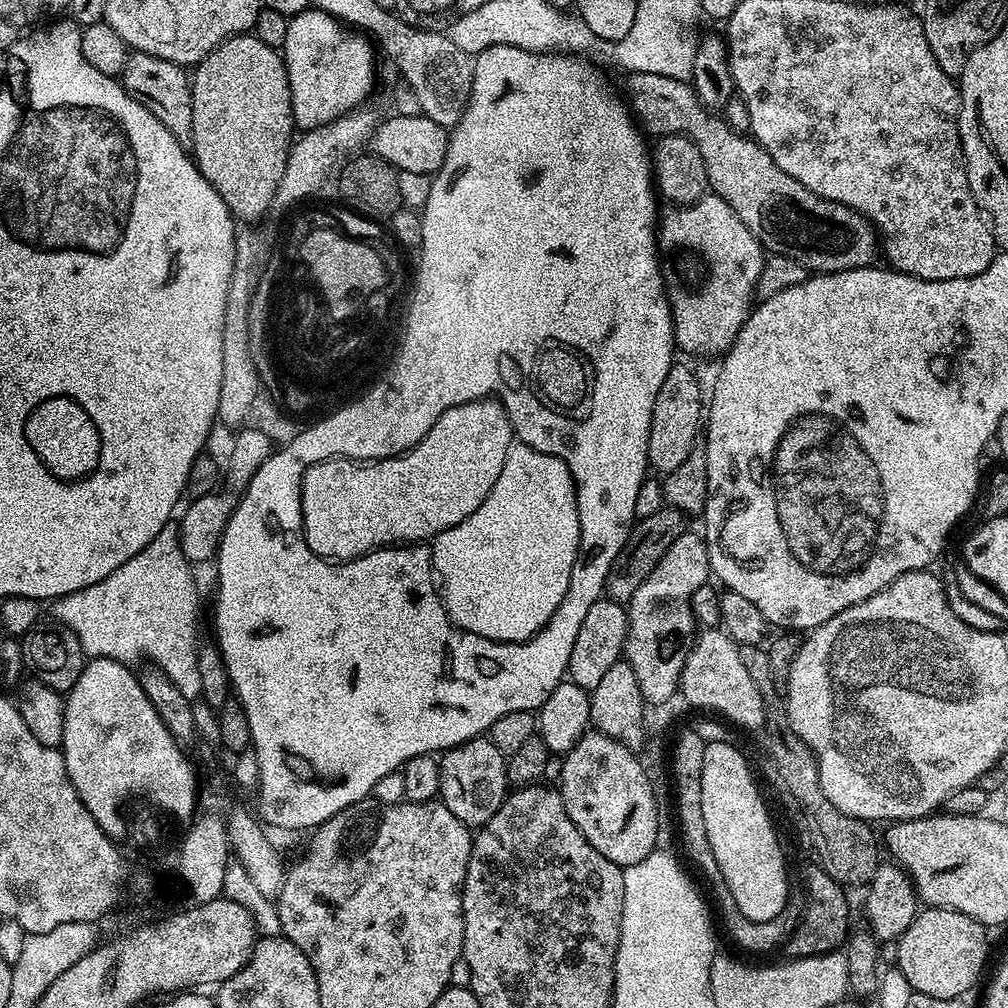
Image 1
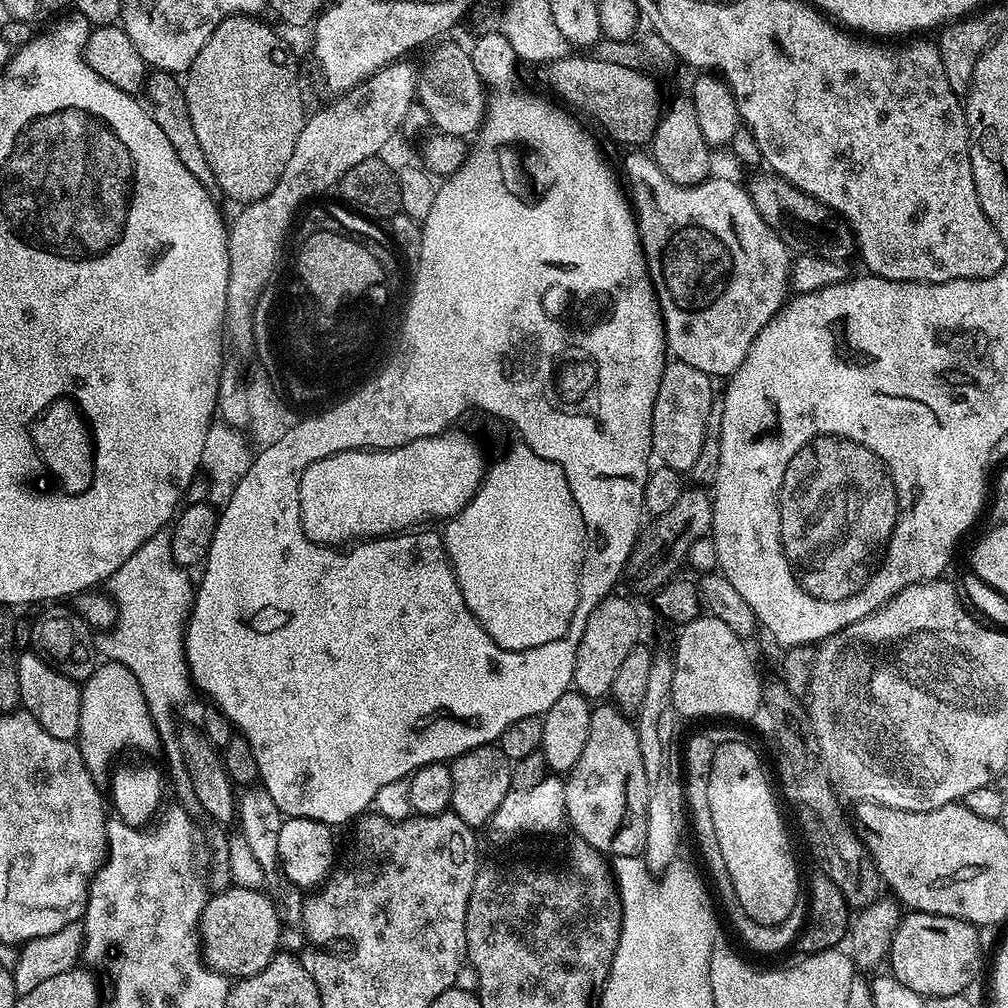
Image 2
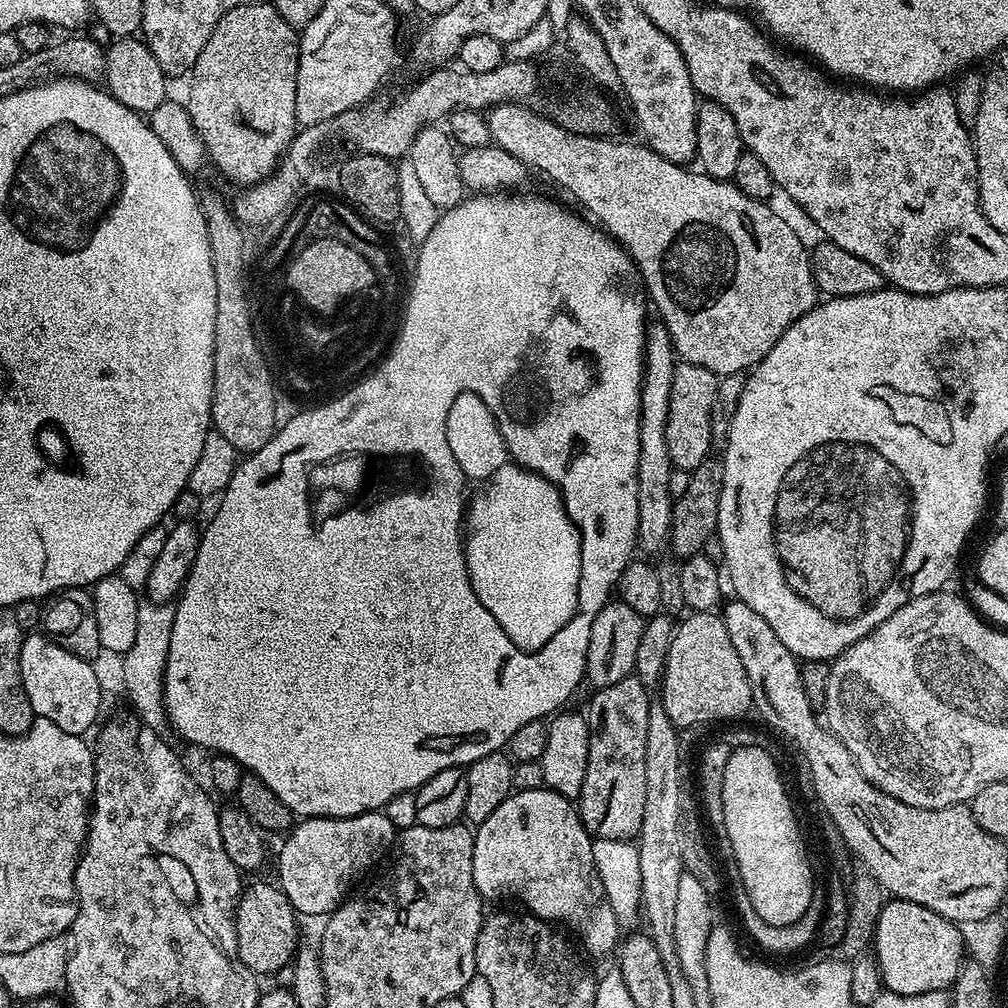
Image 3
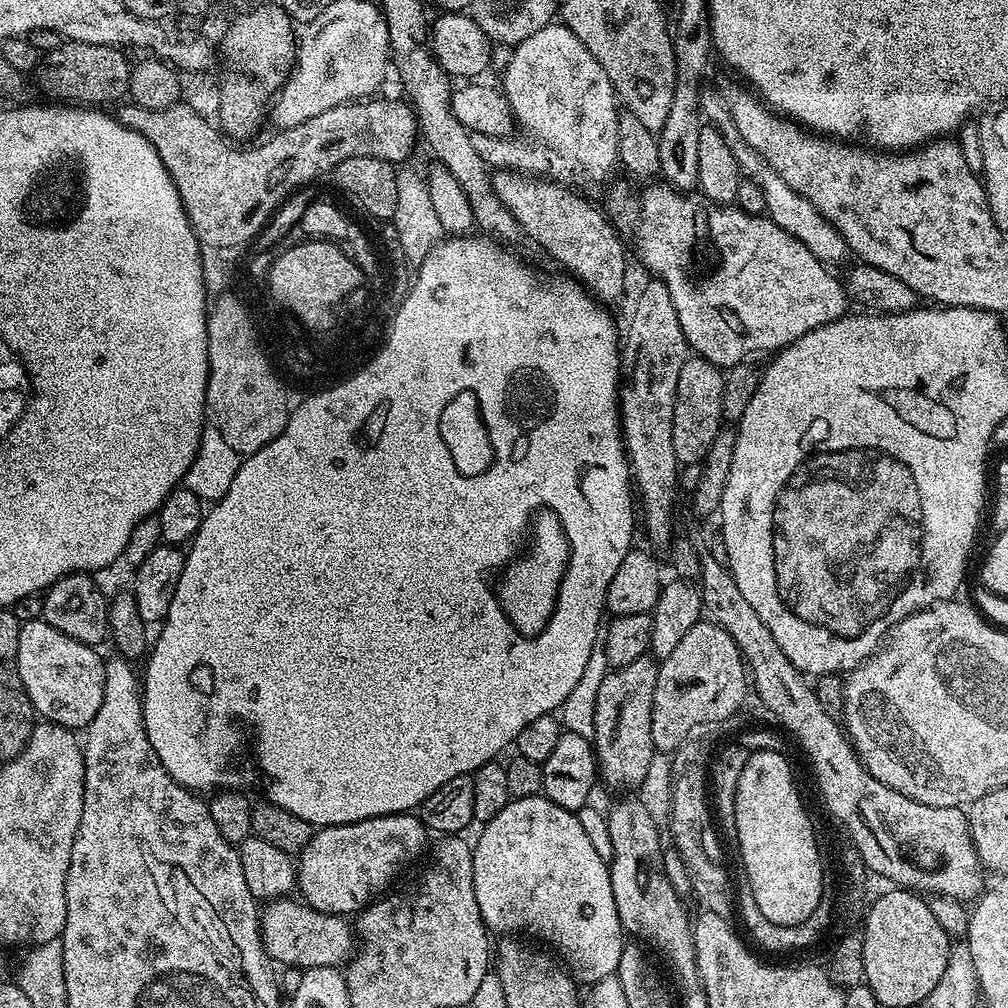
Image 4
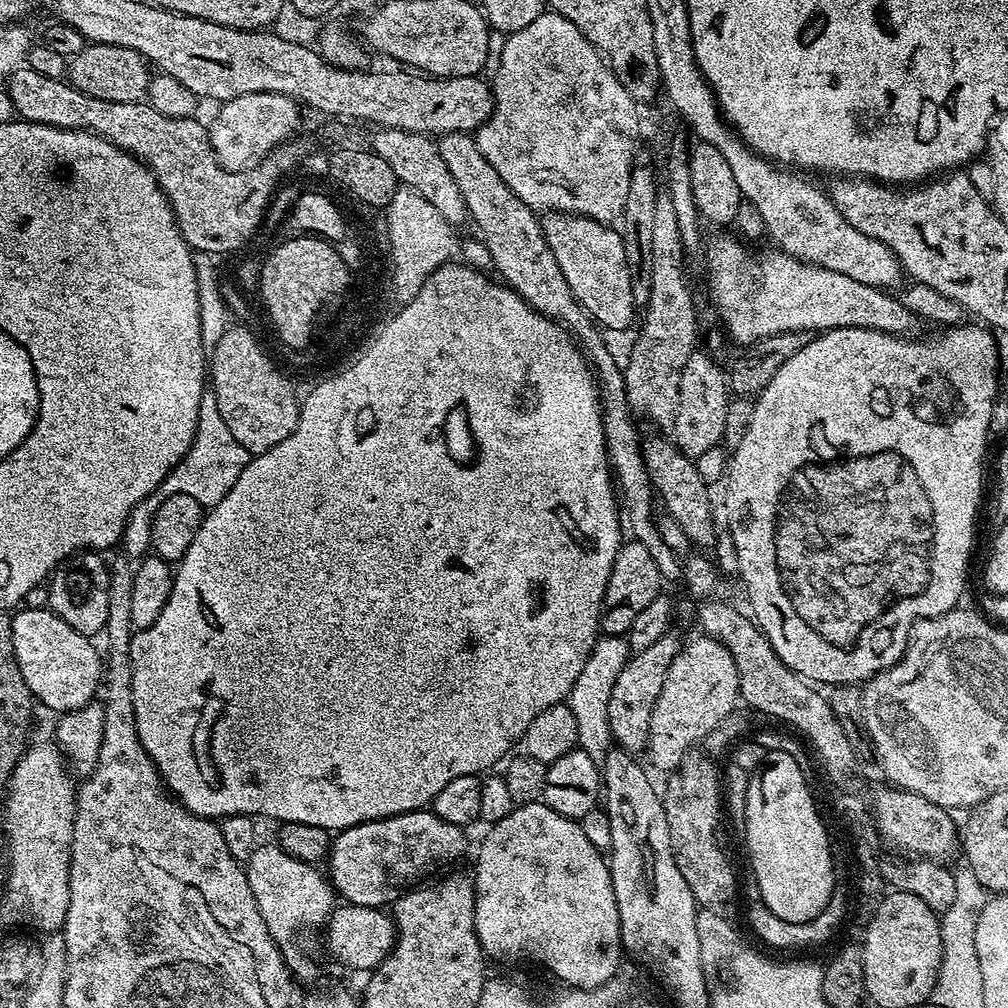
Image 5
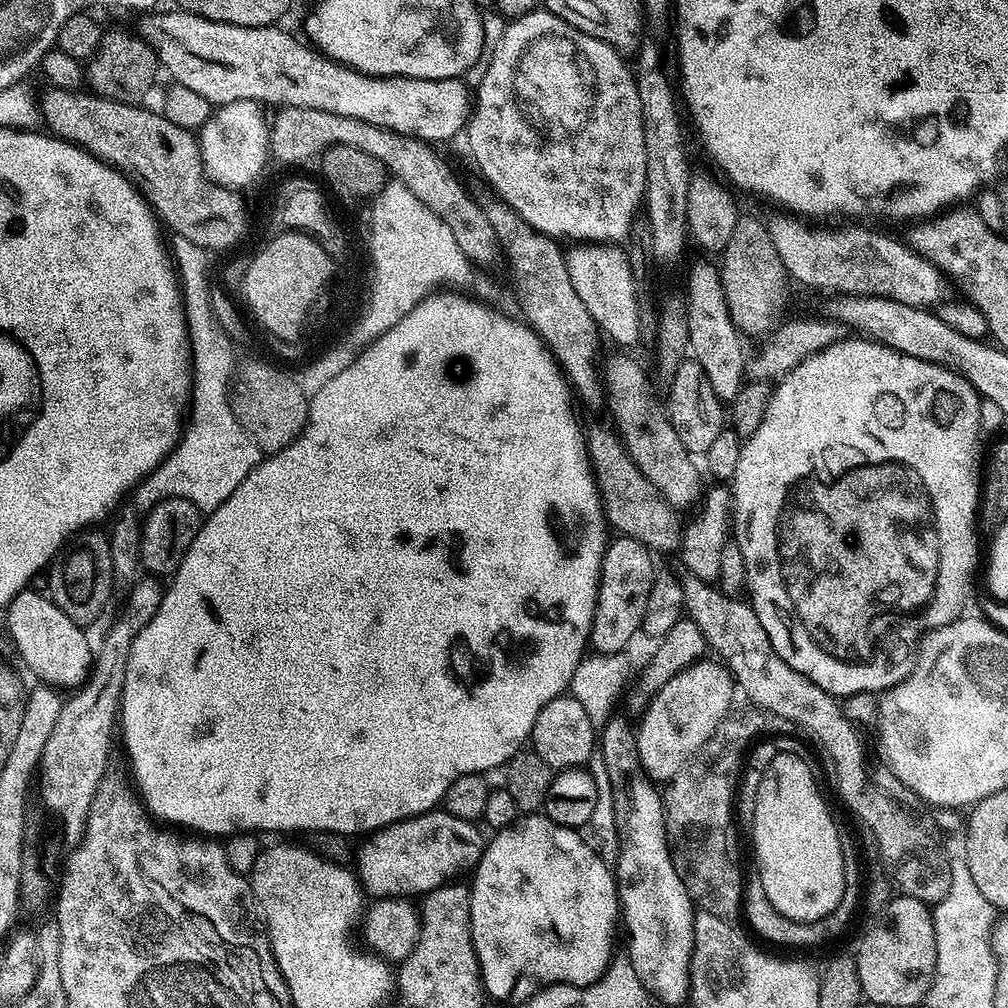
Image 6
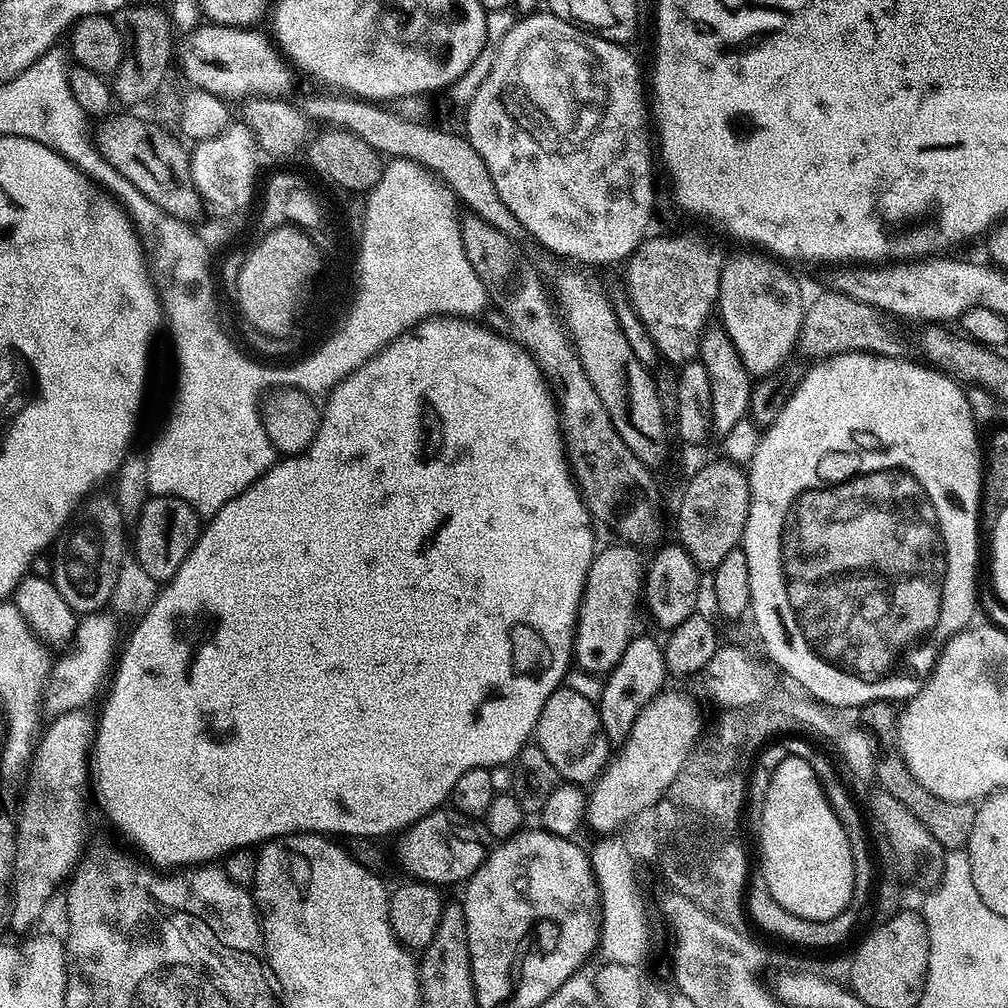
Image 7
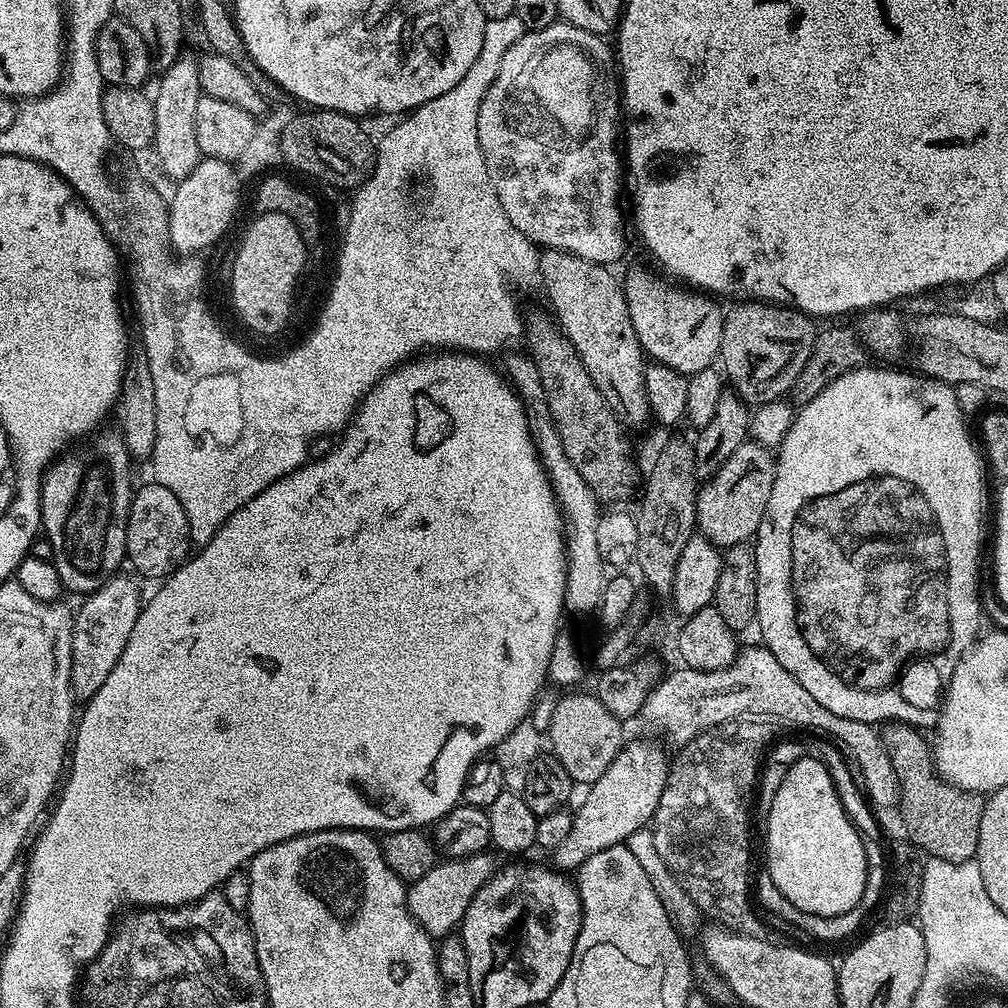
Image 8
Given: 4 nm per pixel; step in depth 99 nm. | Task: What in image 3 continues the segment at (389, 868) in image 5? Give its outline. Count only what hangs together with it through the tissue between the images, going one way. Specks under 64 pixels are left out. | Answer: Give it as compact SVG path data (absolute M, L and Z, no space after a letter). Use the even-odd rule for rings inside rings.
M387 811L363 812L357 816L310 816L301 819L283 837L284 845L280 848L280 857L276 860L276 872L280 875L278 887L286 894L292 903L292 909L301 917L327 917L344 903L346 897L353 891L352 883L398 840L398 827L387 816Z

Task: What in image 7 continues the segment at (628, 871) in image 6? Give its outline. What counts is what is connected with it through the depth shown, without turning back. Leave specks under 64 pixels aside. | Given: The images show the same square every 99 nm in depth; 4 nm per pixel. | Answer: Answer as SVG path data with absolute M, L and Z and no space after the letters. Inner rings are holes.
M646 636L633 637L623 652L622 658L607 673L603 681L602 691L598 695L597 708L603 730L609 743L621 744L627 738L638 714L653 699L660 694L668 679L668 671L665 666L663 645Z

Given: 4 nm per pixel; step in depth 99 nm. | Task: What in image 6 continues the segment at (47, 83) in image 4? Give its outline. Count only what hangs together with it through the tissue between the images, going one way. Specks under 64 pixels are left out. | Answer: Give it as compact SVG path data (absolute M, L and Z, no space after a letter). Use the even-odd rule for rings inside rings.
M105 31L100 50L86 64L86 82L95 95L105 100L139 105L152 88L158 72L158 54L143 35L131 36L128 32Z

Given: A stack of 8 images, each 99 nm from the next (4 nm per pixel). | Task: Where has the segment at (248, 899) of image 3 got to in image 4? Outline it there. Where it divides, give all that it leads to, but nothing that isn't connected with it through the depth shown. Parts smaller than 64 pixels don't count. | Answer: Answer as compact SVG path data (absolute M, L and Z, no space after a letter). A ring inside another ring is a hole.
M299 899L267 901L260 912L260 941L277 965L289 964L295 970L347 965L354 948L354 928L344 916L331 916L311 908ZM353 940L353 948L352 948ZM352 948L352 949L351 949ZM349 951L349 952L348 952Z

